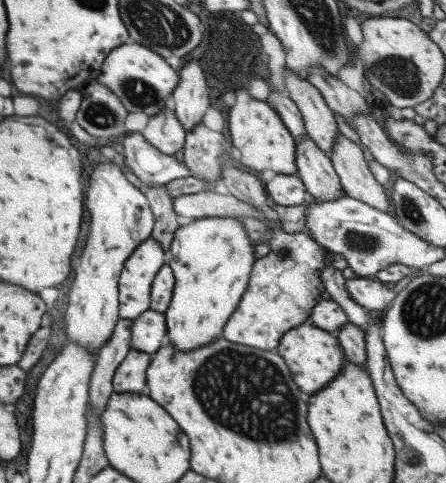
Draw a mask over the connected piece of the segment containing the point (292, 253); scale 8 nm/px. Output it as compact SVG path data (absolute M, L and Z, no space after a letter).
M270 228L269 231L270 233L266 241L269 252L263 255L261 259L254 259L247 287L234 312L225 321L221 335L223 339L227 339L231 343L275 351L283 333L308 320L313 305L321 299L321 293L324 291L321 278L319 277L321 269L330 264L333 269L342 271L347 265L340 256L336 254L325 254L319 248L320 245L307 235L307 233L285 233L275 228Z

